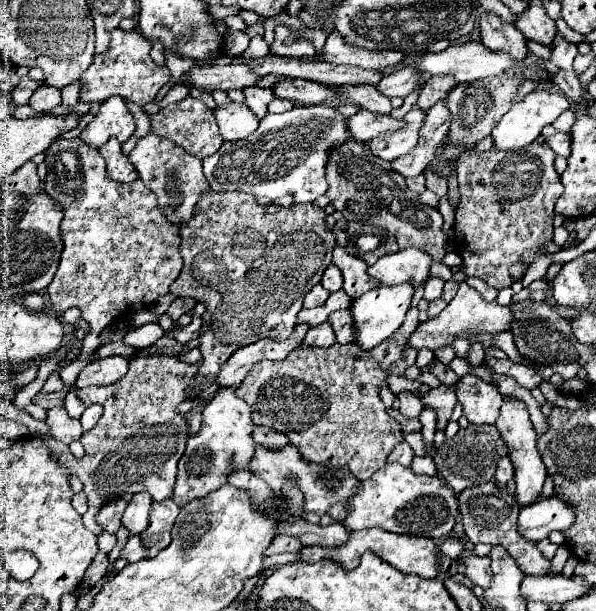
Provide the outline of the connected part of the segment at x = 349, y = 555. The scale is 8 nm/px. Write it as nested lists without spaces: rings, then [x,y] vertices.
[[[380,527],[372,529],[362,529],[362,531],[350,531],[350,541],[342,545],[340,549],[324,549],[318,545],[304,547],[302,549],[302,559],[304,561],[320,561],[324,557],[330,557],[338,563],[342,563],[346,569],[354,569],[362,557],[364,551],[374,551],[378,557],[382,557],[386,563],[390,563],[394,569],[398,569],[404,575],[418,575],[422,579],[434,579],[438,575],[438,547],[430,537],[418,537],[418,535],[398,535],[398,533],[388,533]]]

